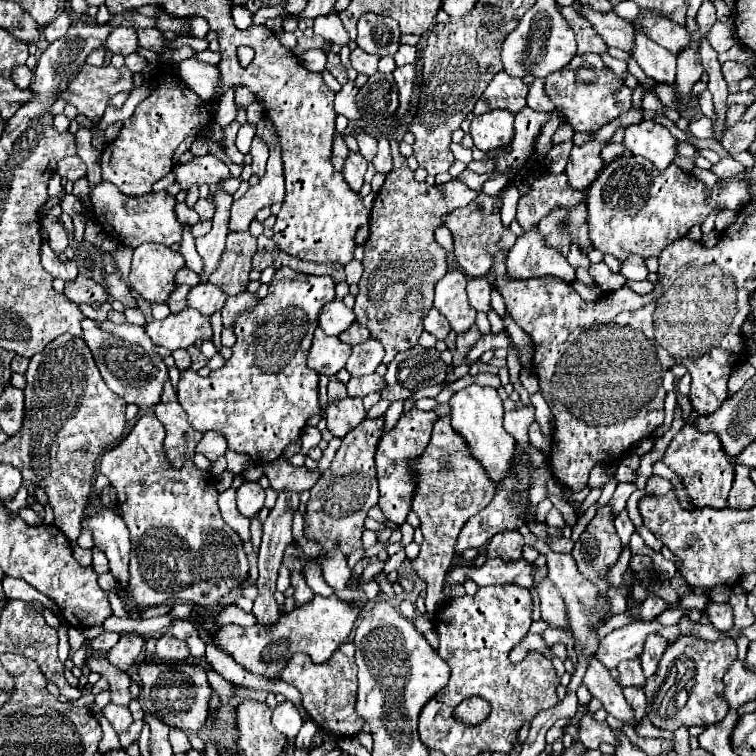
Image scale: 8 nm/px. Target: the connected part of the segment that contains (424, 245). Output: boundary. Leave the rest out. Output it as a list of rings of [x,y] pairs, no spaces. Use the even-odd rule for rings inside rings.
[[[392,139],[390,147],[394,169],[388,173],[374,199],[370,235],[364,243],[364,275],[358,283],[360,293],[354,305],[356,321],[368,325],[370,333],[384,345],[384,363],[390,363],[396,353],[418,343],[424,331],[422,319],[434,305],[434,285],[446,275],[446,251],[436,243],[434,229],[442,225],[442,215],[446,215],[446,211],[466,207],[478,195],[478,191],[466,187],[458,179],[432,187],[418,183],[398,151],[398,141]]]

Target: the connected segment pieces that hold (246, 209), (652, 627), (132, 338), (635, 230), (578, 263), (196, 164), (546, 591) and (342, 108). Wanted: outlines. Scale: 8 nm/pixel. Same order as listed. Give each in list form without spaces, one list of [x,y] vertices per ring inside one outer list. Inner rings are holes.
[[[264,117],[258,121],[256,129],[258,129],[258,135],[270,147],[270,159],[266,165],[266,173],[258,181],[258,185],[250,187],[242,199],[232,203],[230,219],[228,219],[230,231],[248,231],[252,219],[262,207],[284,201],[284,173],[282,173],[282,157],[280,157],[278,139],[274,139],[274,129],[270,127],[270,123],[266,123]]]
[[[650,621],[650,623],[630,623],[630,625],[622,627],[622,629],[614,629],[612,633],[608,633],[600,641],[594,657],[606,669],[618,667],[620,661],[638,657],[642,653],[642,643],[646,641],[646,635],[650,635],[650,633],[660,633],[662,637],[666,637],[670,641],[674,641],[674,639],[678,639],[678,635],[682,635],[676,625],[662,627],[656,621]]]
[[[108,319],[104,321],[96,321],[96,325],[98,325],[103,331],[118,336],[123,341],[140,345],[146,353],[158,353],[162,357],[171,355],[171,352],[164,347],[154,345],[146,334],[145,329],[140,326],[128,323],[116,325]]]
[[[634,155],[616,157],[604,165],[598,179],[586,191],[586,225],[592,247],[614,255],[618,261],[624,261],[632,253],[644,259],[658,257],[668,243],[684,237],[694,225],[700,225],[712,209],[740,211],[748,203],[748,187],[740,181],[732,181],[724,189],[712,189],[710,197],[706,197],[704,189],[700,179],[674,163],[658,171],[648,159]]]
[[[572,243],[570,245],[570,253],[568,253],[568,263],[574,267],[574,269],[578,269],[578,267],[590,267],[590,259],[588,259],[588,253],[586,251],[582,251],[576,243]]]
[[[214,155],[194,157],[186,165],[178,163],[174,167],[174,171],[176,171],[176,181],[182,185],[182,189],[188,189],[194,183],[214,185],[214,183],[220,183],[220,181],[230,177],[228,165],[224,161],[220,161],[220,159],[216,159]]]
[[[544,577],[536,587],[532,587],[532,591],[536,591],[540,597],[542,619],[546,619],[552,627],[568,629],[568,613],[554,583],[548,577]]]
[[[354,83],[350,85],[344,85],[338,93],[336,93],[336,113],[348,117],[348,119],[360,119],[360,113],[358,113],[358,107],[356,107],[356,97],[358,93],[358,87]]]

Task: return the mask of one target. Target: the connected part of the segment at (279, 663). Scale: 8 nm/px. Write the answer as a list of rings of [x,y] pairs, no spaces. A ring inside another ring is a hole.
[[[314,595],[314,599],[308,601],[306,605],[296,607],[290,613],[282,613],[280,619],[272,625],[262,623],[256,623],[252,627],[226,625],[218,629],[218,633],[212,637],[212,643],[218,649],[230,653],[246,671],[262,675],[266,679],[274,679],[282,673],[286,663],[296,653],[306,653],[312,659],[312,663],[324,663],[326,659],[330,659],[336,647],[348,637],[358,613],[360,607],[342,603],[336,595],[332,597]]]

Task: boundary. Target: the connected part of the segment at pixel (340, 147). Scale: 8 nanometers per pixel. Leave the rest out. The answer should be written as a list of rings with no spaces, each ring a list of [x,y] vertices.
[[[334,135],[334,145],[332,145],[332,165],[336,171],[342,171],[342,165],[344,165],[344,159],[348,155],[348,147],[342,139],[342,135]]]

